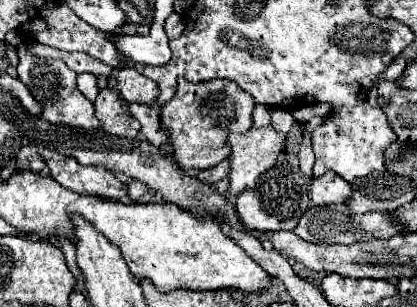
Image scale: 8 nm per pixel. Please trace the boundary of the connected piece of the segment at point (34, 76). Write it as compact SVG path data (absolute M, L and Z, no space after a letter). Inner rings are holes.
M25 44L19 46L17 72L19 72L19 80L43 104L43 114L41 116L47 118L47 122L81 126L85 130L91 130L91 128L99 126L99 120L95 118L95 106L91 104L99 94L97 78L93 74L77 74L77 84L75 84L75 74L73 74L73 70L67 68L65 62L61 62L61 60L43 60L43 58L39 60L39 58L35 58L27 52ZM77 86L83 94L77 90Z

